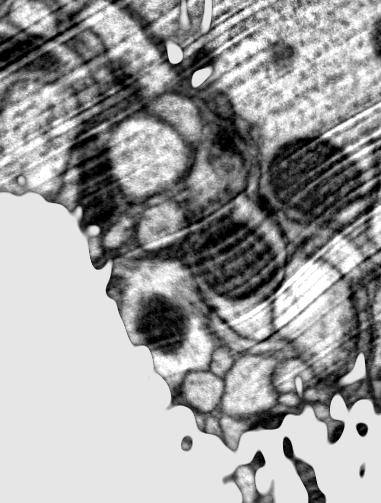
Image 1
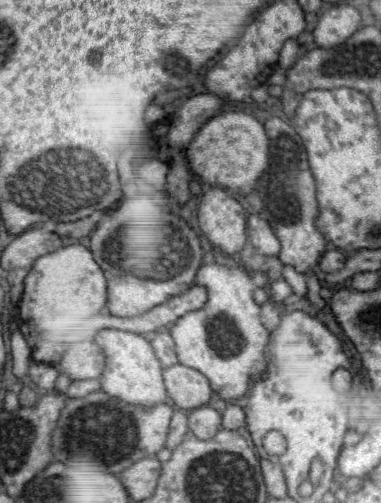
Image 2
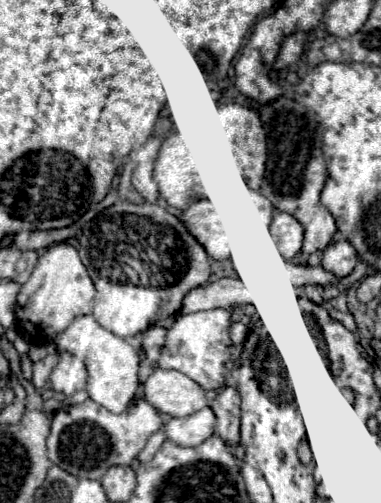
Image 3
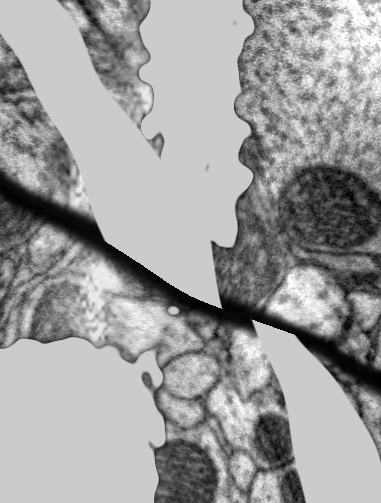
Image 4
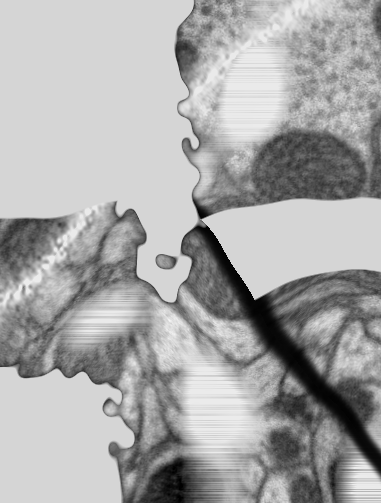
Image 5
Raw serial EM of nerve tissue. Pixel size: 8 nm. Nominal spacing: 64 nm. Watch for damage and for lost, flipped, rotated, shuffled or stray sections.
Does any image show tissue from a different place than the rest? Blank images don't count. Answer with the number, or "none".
none

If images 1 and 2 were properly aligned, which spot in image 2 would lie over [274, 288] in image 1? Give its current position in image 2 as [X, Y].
[104, 269]

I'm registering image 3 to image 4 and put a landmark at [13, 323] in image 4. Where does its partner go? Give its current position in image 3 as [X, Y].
[349, 341]

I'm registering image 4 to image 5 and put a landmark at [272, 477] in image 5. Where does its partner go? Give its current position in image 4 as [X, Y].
[262, 472]

